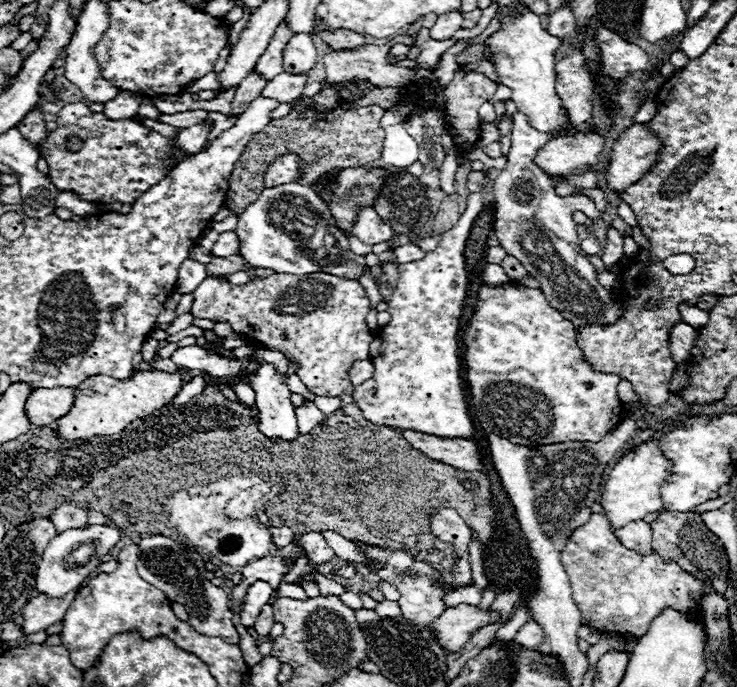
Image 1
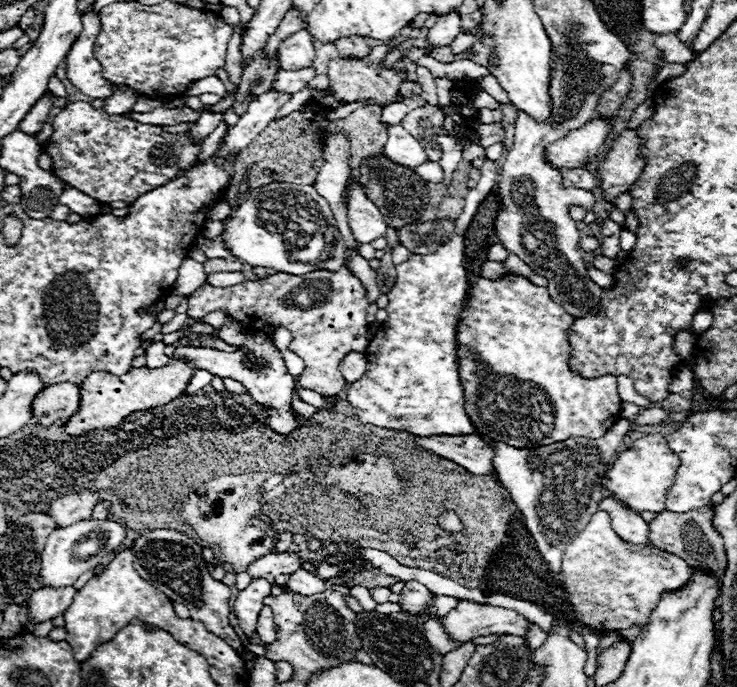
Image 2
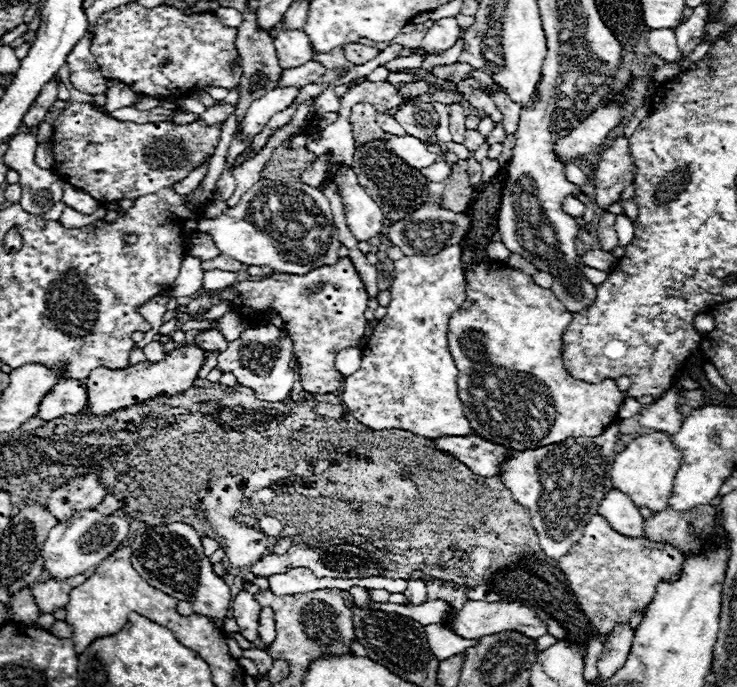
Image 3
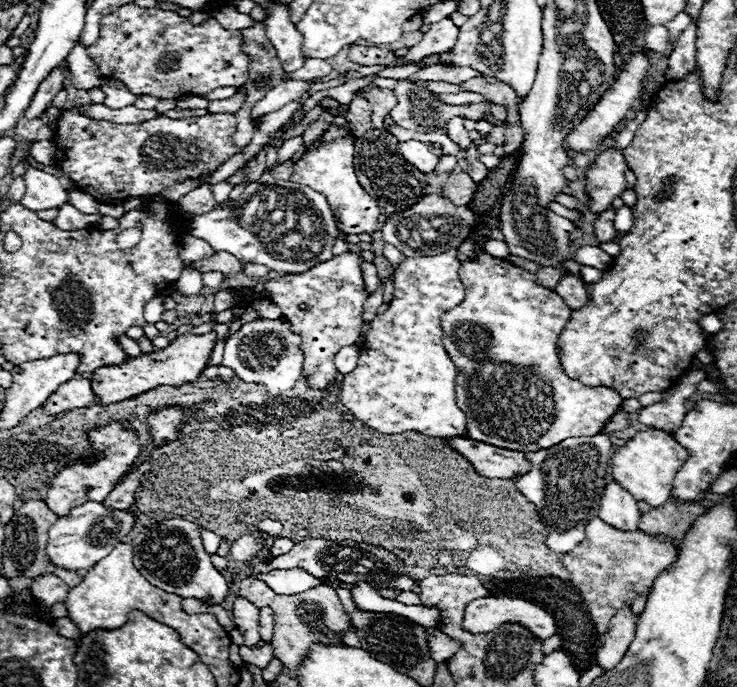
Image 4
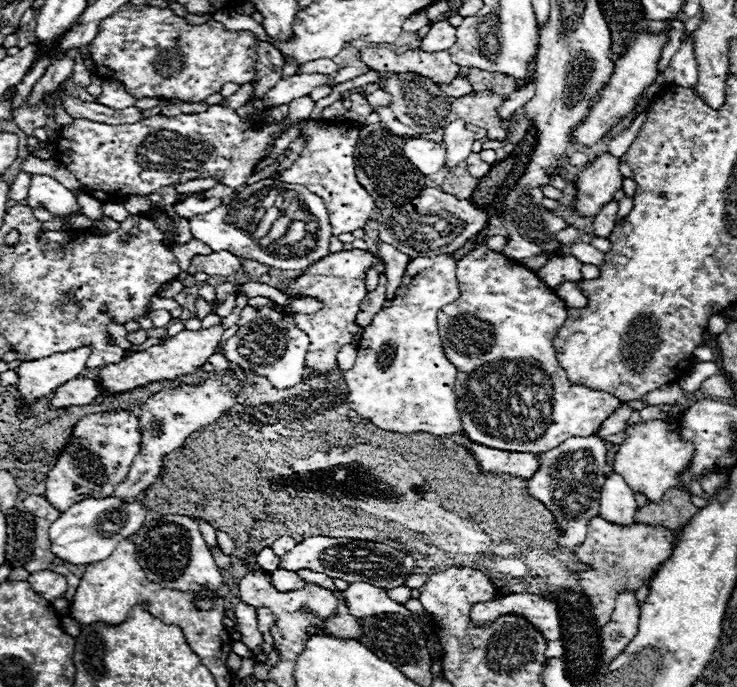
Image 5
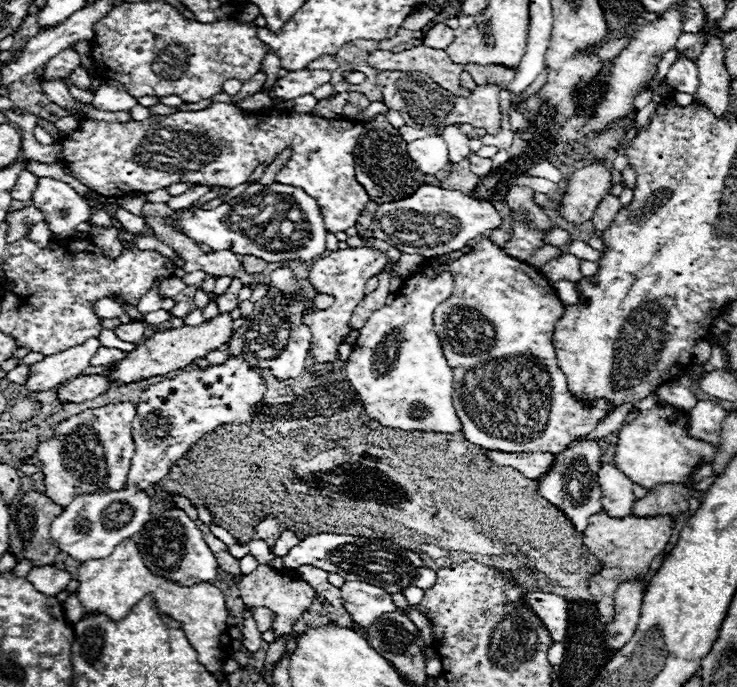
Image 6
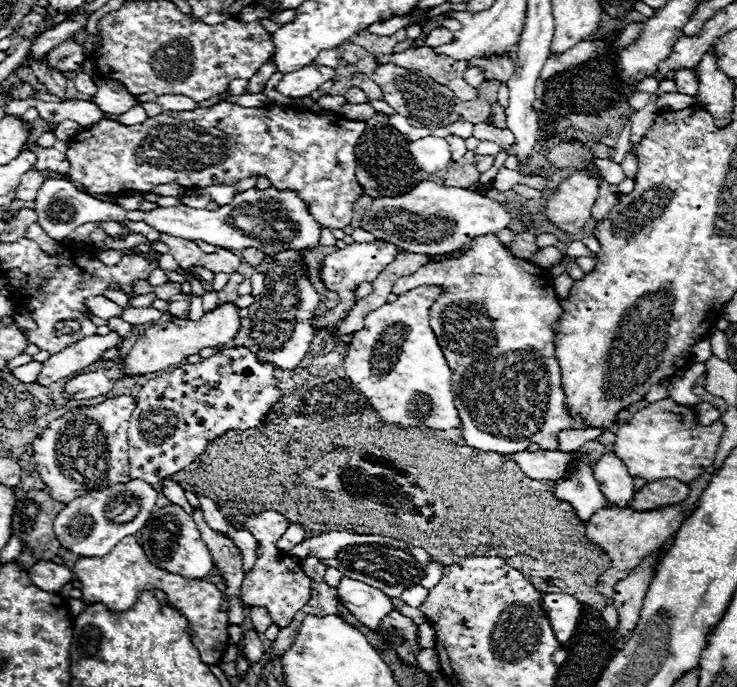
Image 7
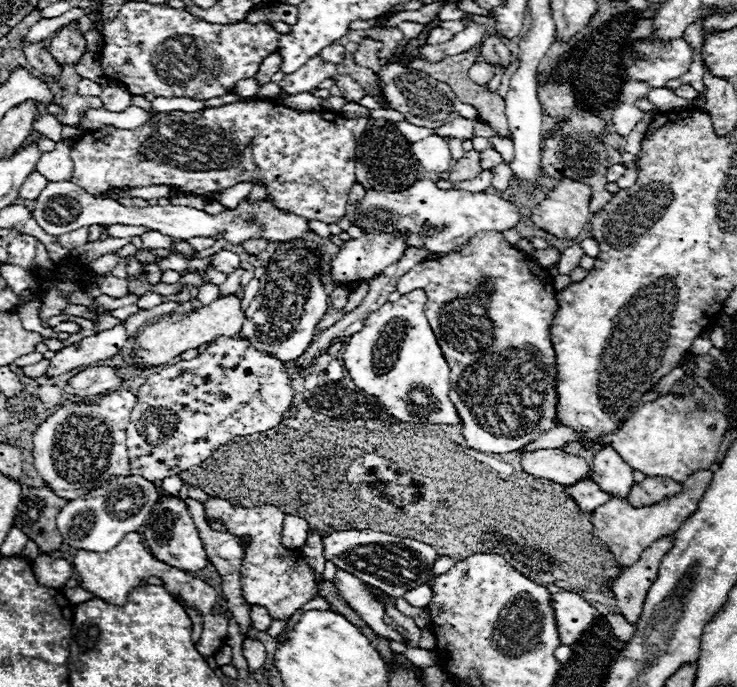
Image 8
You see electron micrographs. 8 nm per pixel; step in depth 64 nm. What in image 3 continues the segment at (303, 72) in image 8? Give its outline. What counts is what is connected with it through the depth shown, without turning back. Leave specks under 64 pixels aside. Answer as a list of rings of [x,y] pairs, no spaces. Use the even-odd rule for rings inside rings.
[[[274,88],[268,94],[264,94],[262,98],[254,100],[252,106],[248,108],[246,116],[240,122],[242,140],[252,140],[256,134],[260,134],[262,128],[268,124],[268,120],[276,112],[288,108],[298,94],[300,94],[298,88]]]

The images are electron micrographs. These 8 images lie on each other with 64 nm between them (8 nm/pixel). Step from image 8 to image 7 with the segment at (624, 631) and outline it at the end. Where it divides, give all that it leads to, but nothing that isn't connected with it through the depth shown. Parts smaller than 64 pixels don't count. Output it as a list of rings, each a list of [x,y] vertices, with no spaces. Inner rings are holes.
[[[700,474],[696,480],[692,480],[688,484],[690,488],[690,494],[686,498],[686,502],[682,502],[682,506],[676,506],[676,508],[660,508],[660,510],[652,510],[652,512],[634,512],[634,510],[616,510],[616,508],[600,508],[596,514],[592,514],[592,518],[588,520],[586,524],[586,536],[590,542],[594,542],[596,546],[602,548],[602,552],[610,558],[612,562],[612,568],[606,570],[602,576],[598,576],[598,582],[596,582],[596,592],[606,600],[606,606],[602,608],[602,618],[604,622],[610,626],[610,628],[616,628],[618,626],[618,612],[614,610],[614,602],[612,602],[612,596],[614,596],[614,586],[616,582],[620,582],[622,578],[628,576],[628,572],[632,572],[636,566],[640,566],[640,562],[654,554],[670,536],[672,532],[676,532],[682,524],[682,514],[686,508],[690,508],[692,504],[698,502],[700,494],[708,488],[710,484],[710,474]]]

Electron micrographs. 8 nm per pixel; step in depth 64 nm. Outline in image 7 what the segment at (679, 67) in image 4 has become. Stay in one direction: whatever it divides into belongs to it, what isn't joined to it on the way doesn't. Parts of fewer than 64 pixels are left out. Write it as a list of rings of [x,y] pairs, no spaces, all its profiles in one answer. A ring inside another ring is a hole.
[[[682,68],[676,70],[672,80],[676,82],[676,88],[680,94],[688,94],[688,96],[696,96],[698,90],[698,78],[694,74],[694,68]]]

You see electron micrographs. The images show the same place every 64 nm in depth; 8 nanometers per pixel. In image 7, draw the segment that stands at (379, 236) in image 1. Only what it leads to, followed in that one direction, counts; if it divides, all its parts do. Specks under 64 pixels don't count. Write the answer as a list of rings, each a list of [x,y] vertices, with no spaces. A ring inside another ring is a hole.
[[[218,102],[210,108],[164,112],[136,126],[122,126],[112,120],[100,120],[98,124],[78,132],[72,142],[68,142],[66,156],[70,162],[70,178],[96,194],[126,194],[130,190],[148,192],[160,184],[172,182],[186,188],[206,188],[216,184],[234,186],[254,174],[268,176],[272,186],[276,186],[278,190],[296,190],[310,204],[312,216],[324,228],[342,230],[350,226],[354,202],[364,192],[354,176],[354,146],[364,128],[366,122],[346,120],[338,114],[312,114],[306,110],[292,110],[280,106],[242,108],[238,104]]]

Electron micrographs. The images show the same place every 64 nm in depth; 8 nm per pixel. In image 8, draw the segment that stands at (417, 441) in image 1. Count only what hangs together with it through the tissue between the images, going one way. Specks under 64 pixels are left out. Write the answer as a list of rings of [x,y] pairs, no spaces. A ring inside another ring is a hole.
[[[542,448],[536,452],[522,452],[520,464],[522,464],[524,472],[532,474],[534,478],[554,480],[564,486],[590,476],[590,466],[584,458],[566,454],[562,450]]]

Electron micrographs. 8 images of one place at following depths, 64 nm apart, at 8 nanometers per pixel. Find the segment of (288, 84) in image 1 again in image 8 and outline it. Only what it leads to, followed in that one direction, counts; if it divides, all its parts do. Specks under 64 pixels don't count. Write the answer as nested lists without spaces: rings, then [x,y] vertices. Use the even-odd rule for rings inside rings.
[[[336,44],[336,46],[326,46],[322,52],[320,52],[320,58],[324,60],[324,62],[332,62],[332,64],[338,64],[338,62],[342,62],[342,58],[344,58],[344,46],[342,44]]]

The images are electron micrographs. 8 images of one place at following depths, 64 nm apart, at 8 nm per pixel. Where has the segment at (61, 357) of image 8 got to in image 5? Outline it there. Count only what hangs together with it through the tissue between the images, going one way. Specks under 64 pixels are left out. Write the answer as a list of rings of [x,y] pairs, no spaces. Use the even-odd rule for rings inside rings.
[[[80,348],[52,354],[40,360],[22,362],[16,368],[16,390],[20,394],[20,402],[24,406],[30,406],[40,398],[50,396],[60,384],[78,378],[78,374],[84,370],[88,356],[90,348]]]

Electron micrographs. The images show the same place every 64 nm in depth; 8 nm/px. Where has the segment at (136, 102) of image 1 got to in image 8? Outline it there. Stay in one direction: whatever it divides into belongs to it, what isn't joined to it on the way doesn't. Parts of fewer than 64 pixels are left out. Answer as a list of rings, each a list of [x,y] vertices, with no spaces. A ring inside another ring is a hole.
[[[106,80],[100,86],[102,86],[102,94],[98,98],[102,100],[104,110],[108,110],[108,112],[122,112],[128,106],[132,106],[130,92],[126,90],[126,86],[122,82]]]

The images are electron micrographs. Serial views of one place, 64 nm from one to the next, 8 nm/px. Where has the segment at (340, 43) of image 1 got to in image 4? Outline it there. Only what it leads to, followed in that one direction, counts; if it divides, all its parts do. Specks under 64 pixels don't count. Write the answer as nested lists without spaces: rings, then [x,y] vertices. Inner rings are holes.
[[[352,44],[348,48],[348,58],[360,66],[372,66],[372,64],[392,64],[396,60],[394,54],[390,54],[386,48],[378,46],[356,46]]]

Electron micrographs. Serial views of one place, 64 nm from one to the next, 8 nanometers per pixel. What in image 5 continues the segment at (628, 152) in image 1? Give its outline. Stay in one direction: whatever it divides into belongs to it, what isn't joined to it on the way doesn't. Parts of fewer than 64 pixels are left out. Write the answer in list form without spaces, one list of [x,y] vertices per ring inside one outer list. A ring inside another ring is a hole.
[[[604,152],[590,166],[586,166],[576,176],[576,210],[582,216],[596,216],[608,202],[612,202],[614,192],[622,188],[620,158]]]

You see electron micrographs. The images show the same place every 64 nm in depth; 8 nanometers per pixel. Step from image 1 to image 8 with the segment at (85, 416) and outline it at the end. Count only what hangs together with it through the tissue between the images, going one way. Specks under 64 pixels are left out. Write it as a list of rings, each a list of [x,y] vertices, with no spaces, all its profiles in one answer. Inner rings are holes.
[[[218,296],[210,306],[204,306],[198,312],[190,312],[190,314],[176,312],[170,314],[168,318],[162,318],[156,324],[146,326],[132,346],[132,362],[138,364],[140,368],[172,364],[186,350],[196,350],[202,344],[212,344],[220,336],[234,338],[240,332],[242,324],[244,324],[244,312],[240,308],[240,300],[236,296],[226,296],[226,298]]]

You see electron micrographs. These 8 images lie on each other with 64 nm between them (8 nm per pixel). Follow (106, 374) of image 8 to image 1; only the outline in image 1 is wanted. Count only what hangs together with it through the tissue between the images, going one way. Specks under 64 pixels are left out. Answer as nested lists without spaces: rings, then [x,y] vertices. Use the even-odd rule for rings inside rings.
[[[52,388],[52,390],[34,390],[26,404],[26,416],[36,426],[50,426],[60,416],[64,416],[74,402],[74,390]]]

